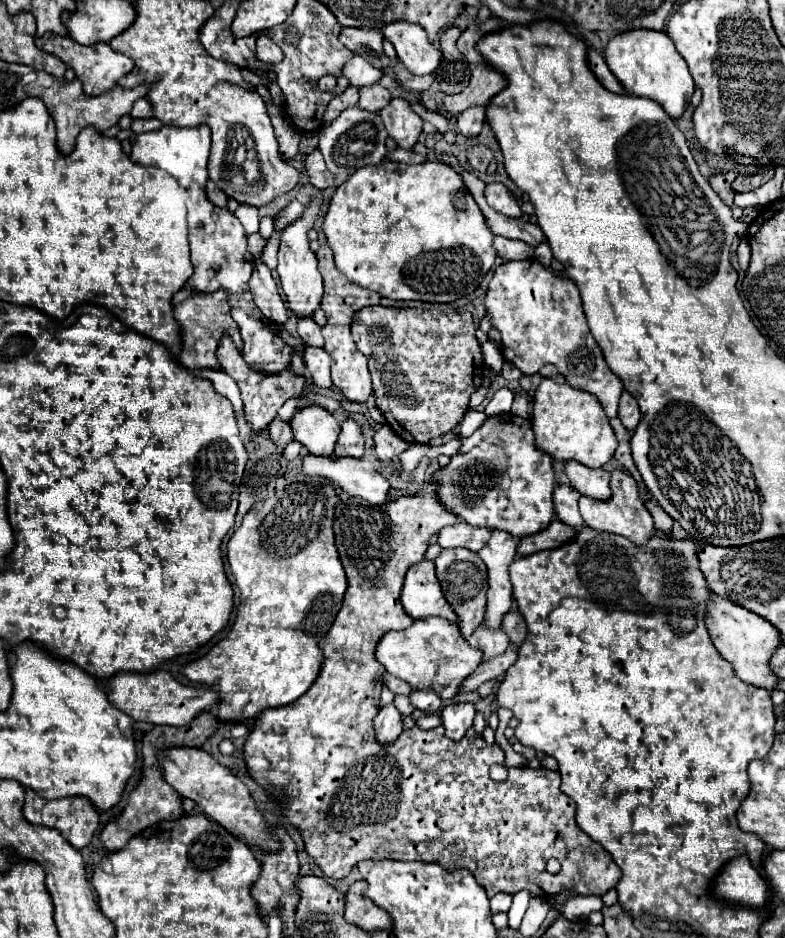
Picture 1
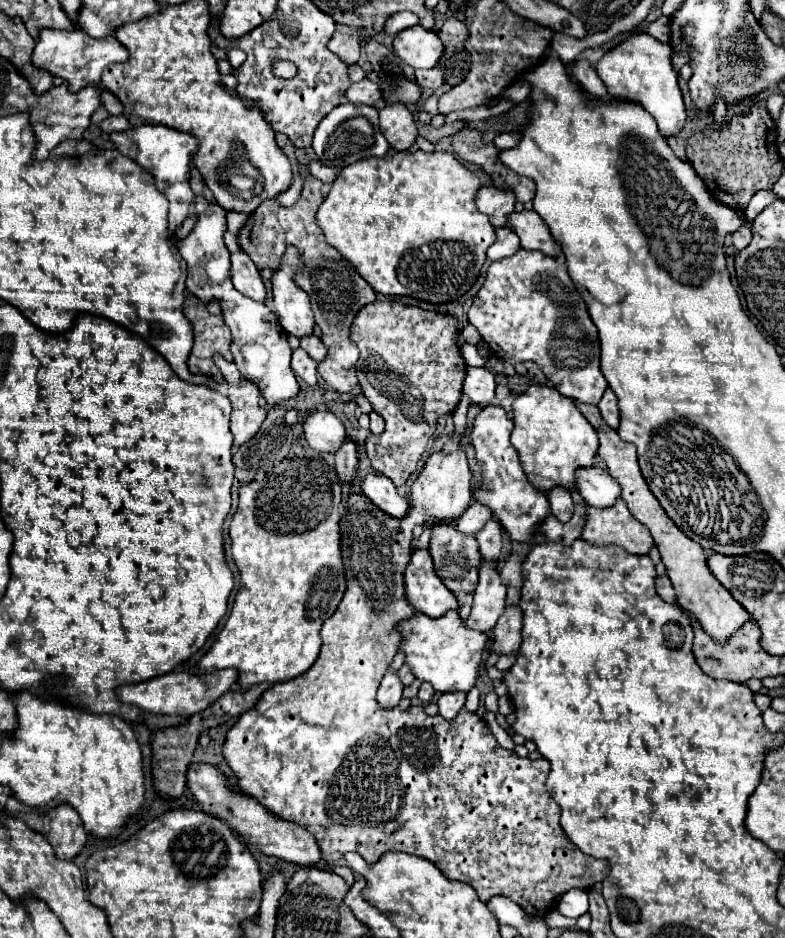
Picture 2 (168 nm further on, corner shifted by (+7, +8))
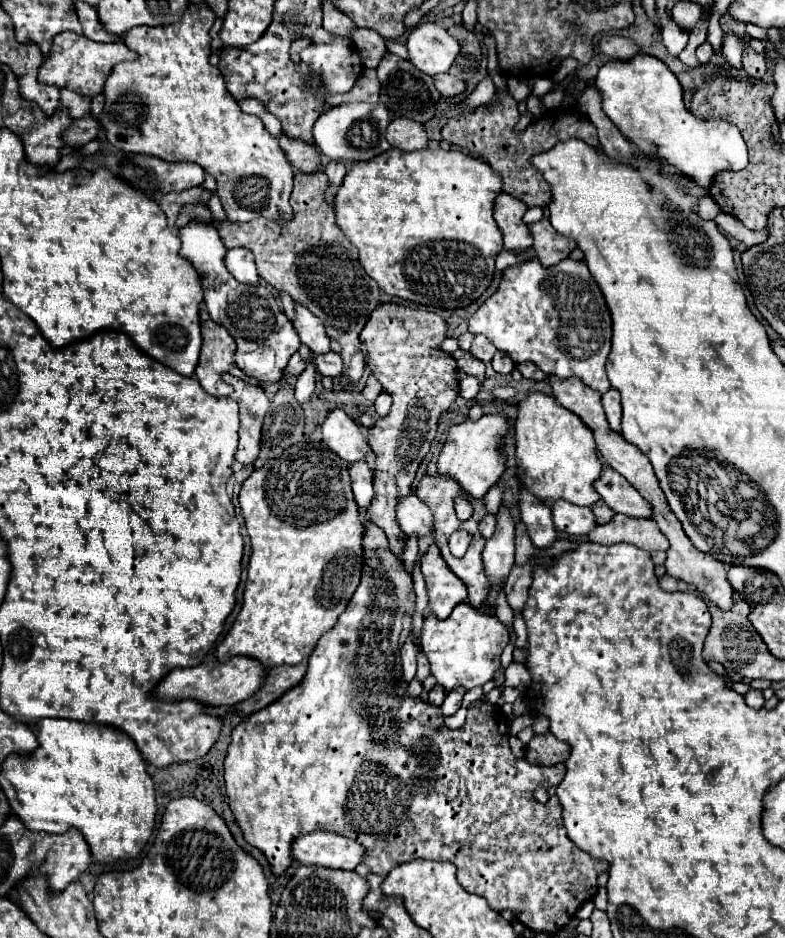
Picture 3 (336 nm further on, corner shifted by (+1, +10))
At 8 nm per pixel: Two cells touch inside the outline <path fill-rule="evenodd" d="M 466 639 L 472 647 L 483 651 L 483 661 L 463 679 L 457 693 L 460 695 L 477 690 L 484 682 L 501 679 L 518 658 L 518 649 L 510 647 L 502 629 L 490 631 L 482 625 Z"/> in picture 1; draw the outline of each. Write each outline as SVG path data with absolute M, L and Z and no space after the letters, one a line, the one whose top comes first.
M484 625L477 628L466 639L472 647L483 651L483 661L485 662L496 656L502 656L507 648L510 648L508 636L502 632L502 629L490 631Z
M510 647L507 648L507 651L502 656L496 656L488 660L488 662L482 661L482 664L479 664L471 675L463 679L457 694L462 695L467 694L467 692L473 692L484 682L501 679L517 658L518 649Z

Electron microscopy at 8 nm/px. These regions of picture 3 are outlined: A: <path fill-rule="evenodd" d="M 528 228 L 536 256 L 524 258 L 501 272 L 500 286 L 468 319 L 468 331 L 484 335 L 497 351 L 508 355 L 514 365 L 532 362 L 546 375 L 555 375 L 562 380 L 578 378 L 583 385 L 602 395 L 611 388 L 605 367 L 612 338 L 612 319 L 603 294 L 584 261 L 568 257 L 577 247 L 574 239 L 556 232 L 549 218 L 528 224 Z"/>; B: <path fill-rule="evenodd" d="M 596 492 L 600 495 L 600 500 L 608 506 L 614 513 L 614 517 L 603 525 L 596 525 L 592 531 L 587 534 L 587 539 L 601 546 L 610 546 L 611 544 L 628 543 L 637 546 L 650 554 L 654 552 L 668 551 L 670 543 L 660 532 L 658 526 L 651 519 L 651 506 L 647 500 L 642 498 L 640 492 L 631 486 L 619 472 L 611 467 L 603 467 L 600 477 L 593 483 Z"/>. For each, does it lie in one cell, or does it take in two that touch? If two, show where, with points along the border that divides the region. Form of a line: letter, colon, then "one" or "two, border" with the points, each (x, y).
A: two, border (535, 257), (544, 266), (554, 265), (564, 257), (567, 257)
B: two, border (615, 513), (625, 513), (635, 517), (647, 517), (650, 519)

